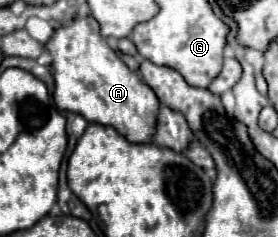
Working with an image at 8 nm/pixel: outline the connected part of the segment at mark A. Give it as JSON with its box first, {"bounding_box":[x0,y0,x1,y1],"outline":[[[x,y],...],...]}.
{"bounding_box":[46,16,160,144],"outline":[[[92,16],[58,26],[46,50],[52,54],[52,72],[56,80],[54,102],[60,110],[82,114],[88,122],[112,126],[122,132],[126,140],[134,140],[134,144],[152,142],[160,100],[154,90],[116,56]]]}

